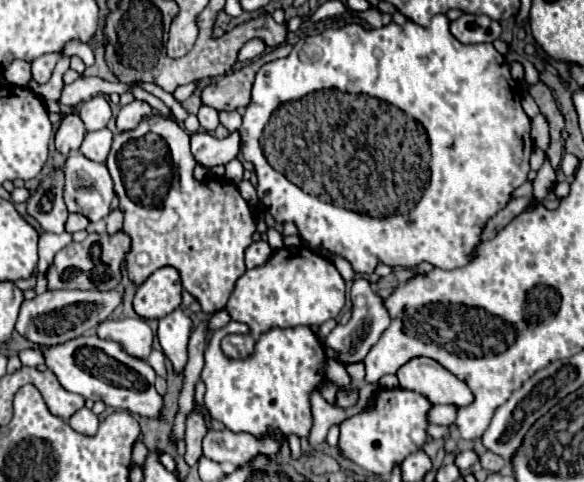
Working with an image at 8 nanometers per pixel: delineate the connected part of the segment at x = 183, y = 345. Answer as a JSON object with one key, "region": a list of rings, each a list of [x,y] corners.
{"region":[[[178,308],[172,314],[158,320],[158,342],[166,354],[166,358],[172,362],[174,374],[182,374],[184,366],[188,362],[188,338],[192,332],[192,320],[188,314]]]}

